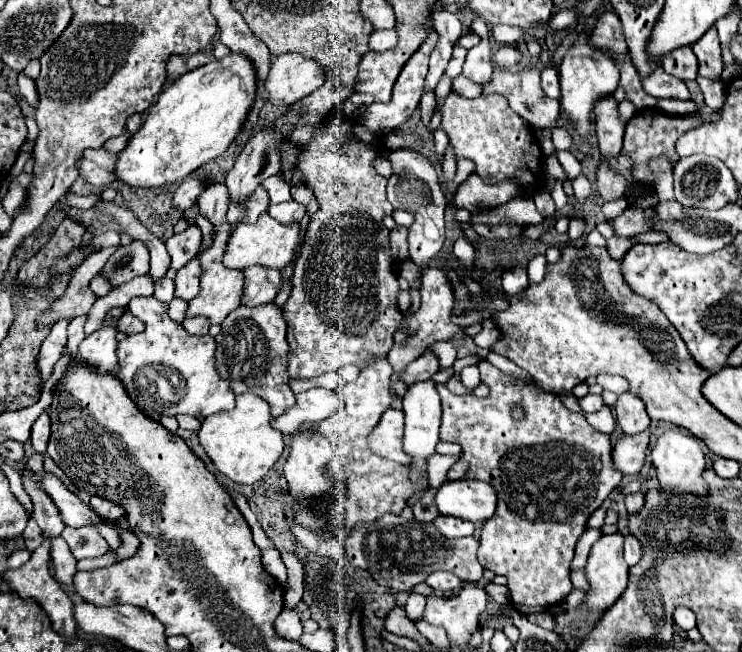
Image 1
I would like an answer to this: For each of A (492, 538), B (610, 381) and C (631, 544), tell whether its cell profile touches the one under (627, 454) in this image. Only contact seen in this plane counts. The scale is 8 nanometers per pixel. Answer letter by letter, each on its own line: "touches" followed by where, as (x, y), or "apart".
A: touches (612, 459)
B: apart
C: apart

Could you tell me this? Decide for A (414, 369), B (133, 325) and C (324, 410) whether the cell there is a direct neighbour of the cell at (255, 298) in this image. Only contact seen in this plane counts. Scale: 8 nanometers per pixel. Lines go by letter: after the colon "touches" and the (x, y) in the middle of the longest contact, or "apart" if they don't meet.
A: apart
B: apart
C: apart

